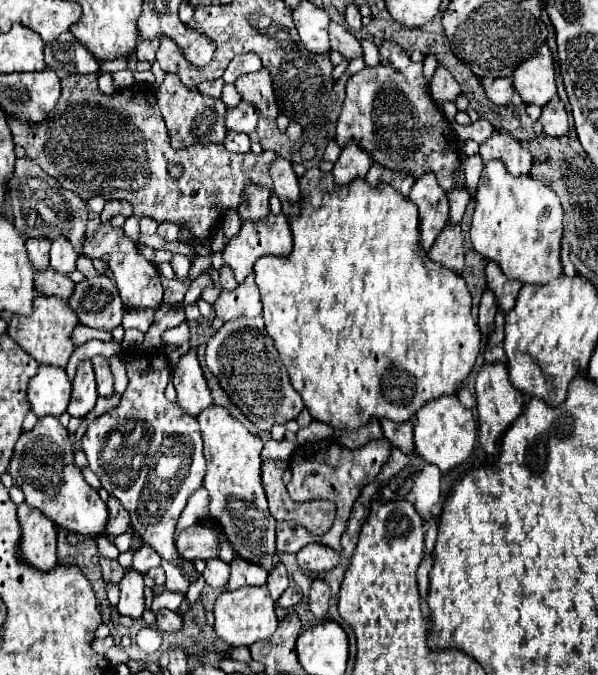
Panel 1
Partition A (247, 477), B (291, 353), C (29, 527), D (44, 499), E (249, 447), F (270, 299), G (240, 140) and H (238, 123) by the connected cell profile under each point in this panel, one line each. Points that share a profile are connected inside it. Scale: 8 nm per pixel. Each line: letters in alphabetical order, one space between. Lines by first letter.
A E
B F
C
D
G
H

